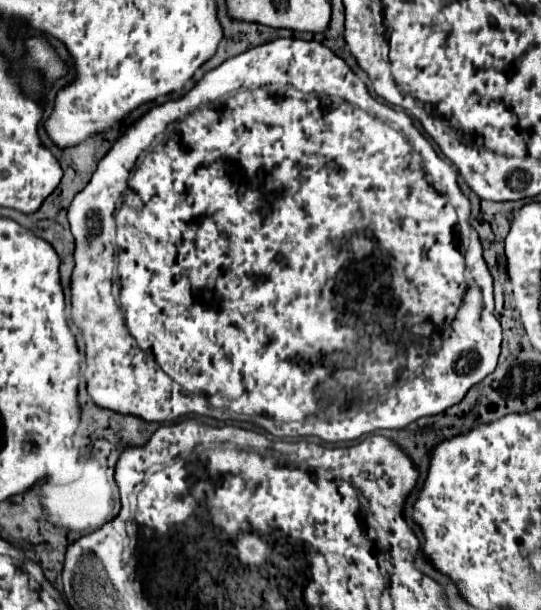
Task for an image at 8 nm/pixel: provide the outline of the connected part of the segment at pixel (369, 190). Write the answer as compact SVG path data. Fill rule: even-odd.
M276 38L228 58L218 68L210 70L184 98L152 108L114 142L110 152L98 162L88 186L76 194L68 208L70 230L76 238L72 318L86 336L84 376L88 382L88 394L98 406L122 414L134 414L148 422L176 420L184 414L222 418L220 410L248 416L264 414L255 416L252 422L256 428L264 429L275 438L318 436L326 442L340 442L382 428L404 428L422 416L440 414L458 404L474 384L494 372L500 354L502 328L494 316L492 284L482 274L476 276L475 282L471 270L466 270L466 252L470 254L472 250L472 254L480 254L482 250L476 231L470 228L470 202L456 184L454 168L438 156L425 135L412 124L412 118L402 110L394 110L374 100L368 94L368 88L364 88L364 80L346 64L346 60L336 56L324 44L316 40ZM142 154L144 158L140 166L134 176L130 176L136 158ZM116 266L120 276L120 302L116 302L110 292ZM469 304L472 304L470 324L468 320L460 320L464 314L458 310L460 307L469 310Z

